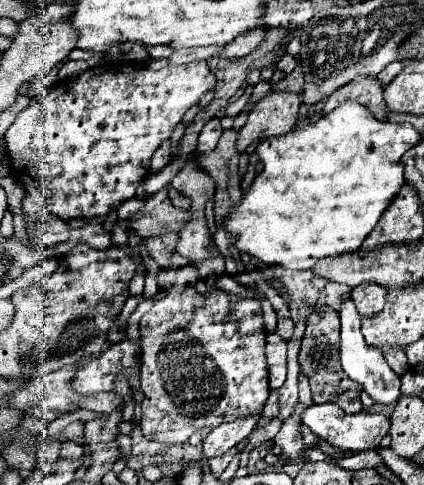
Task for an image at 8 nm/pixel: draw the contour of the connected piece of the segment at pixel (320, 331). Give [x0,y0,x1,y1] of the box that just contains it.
[300,307,362,413]

